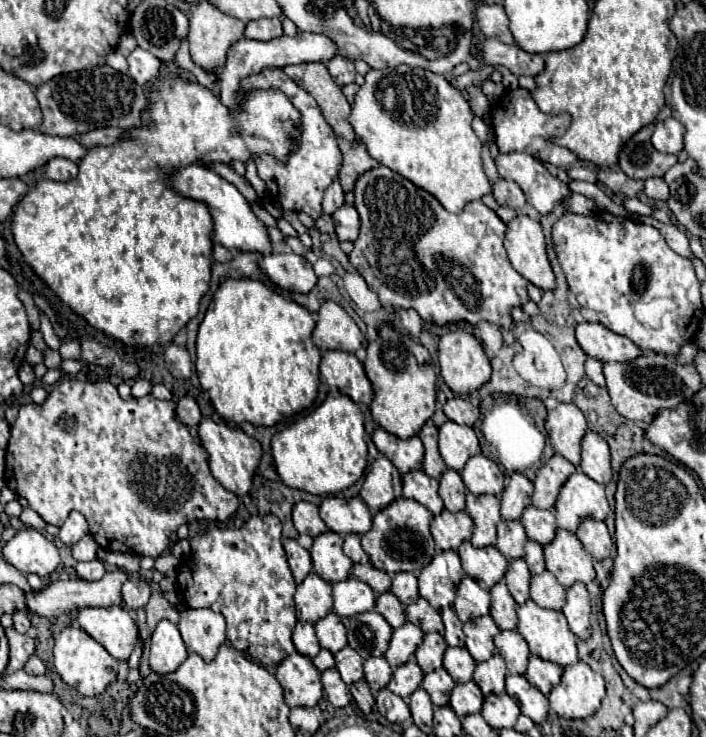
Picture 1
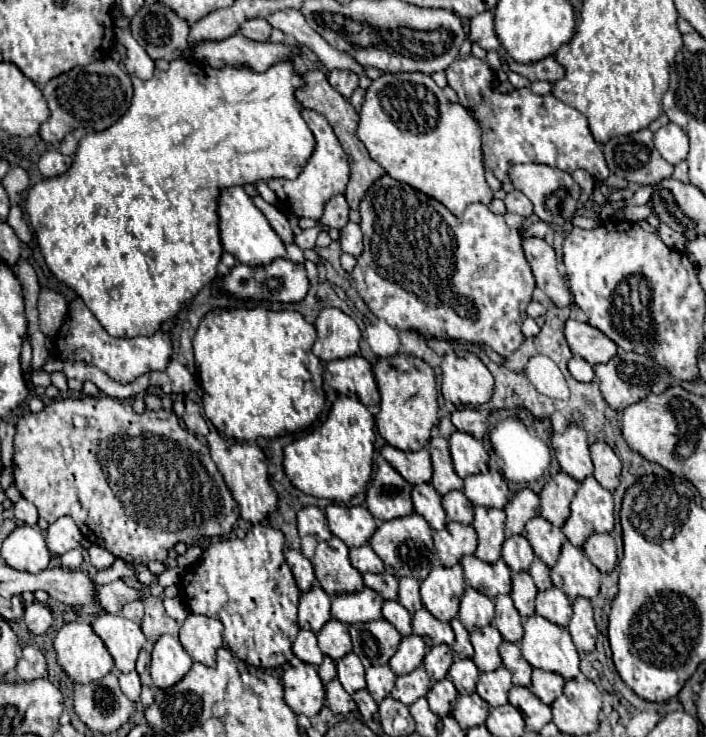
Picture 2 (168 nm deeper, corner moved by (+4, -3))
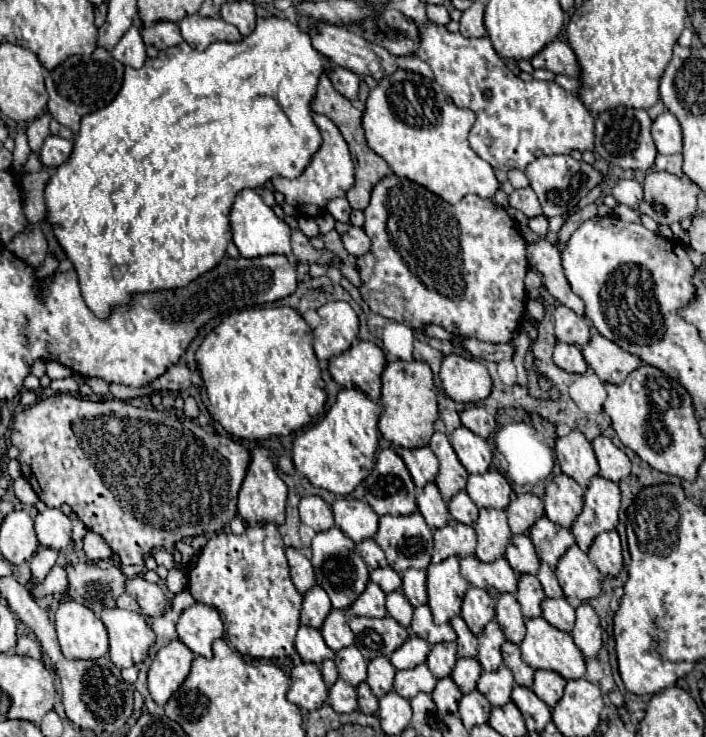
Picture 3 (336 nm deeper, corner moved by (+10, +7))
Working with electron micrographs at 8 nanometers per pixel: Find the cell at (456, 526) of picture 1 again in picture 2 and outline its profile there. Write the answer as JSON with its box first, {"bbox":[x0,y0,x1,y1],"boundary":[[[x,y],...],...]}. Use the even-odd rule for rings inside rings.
{"bbox":[433,522,477,567],"boundary":[[[447,522],[445,530],[433,532],[435,551],[443,566],[451,567],[461,562],[463,556],[473,554],[477,546],[477,534],[473,526]]]}

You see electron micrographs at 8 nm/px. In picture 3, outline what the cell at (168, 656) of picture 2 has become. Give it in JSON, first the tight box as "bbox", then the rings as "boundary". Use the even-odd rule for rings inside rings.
{"bbox":[149,640,195,706],"boundary":[[[181,640],[169,642],[155,654],[149,666],[149,692],[159,706],[163,706],[165,700],[169,700],[169,696],[173,696],[181,686],[189,674],[193,658],[195,654]]]}

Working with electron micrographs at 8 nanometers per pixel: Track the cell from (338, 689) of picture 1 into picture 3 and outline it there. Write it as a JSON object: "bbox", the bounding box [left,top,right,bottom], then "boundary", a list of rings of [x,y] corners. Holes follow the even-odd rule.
{"bbox":[329,678,357,714],"boundary":[[[341,678],[329,688],[329,704],[335,712],[349,714],[357,710],[357,692],[353,686],[345,684]]]}

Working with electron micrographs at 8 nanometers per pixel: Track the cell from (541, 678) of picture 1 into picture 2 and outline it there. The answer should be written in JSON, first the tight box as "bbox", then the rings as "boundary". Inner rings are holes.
{"bbox":[531,670,565,706],"boundary":[[[533,670],[531,692],[541,702],[551,706],[555,702],[555,698],[559,698],[559,694],[563,694],[563,686],[565,686],[565,680],[559,674],[545,672],[545,670]]]}

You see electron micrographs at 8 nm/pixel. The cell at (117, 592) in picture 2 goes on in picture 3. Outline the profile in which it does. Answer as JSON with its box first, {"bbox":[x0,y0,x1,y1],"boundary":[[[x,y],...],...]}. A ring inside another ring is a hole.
{"bbox":[125,576,165,616],"boundary":[[[133,576],[125,582],[125,592],[137,600],[141,606],[141,614],[145,616],[157,616],[165,608],[165,598],[163,590],[157,584],[147,582],[141,576]]]}

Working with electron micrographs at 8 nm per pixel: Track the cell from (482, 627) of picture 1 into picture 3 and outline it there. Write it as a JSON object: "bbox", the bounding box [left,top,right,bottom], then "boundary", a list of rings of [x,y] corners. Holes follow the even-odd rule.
{"bbox":[477,620,505,672],"boundary":[[[491,620],[491,622],[483,628],[483,632],[477,634],[477,642],[479,642],[479,644],[477,644],[477,660],[481,662],[483,670],[485,670],[485,672],[497,670],[497,668],[503,664],[499,648],[501,648],[501,644],[505,642],[505,636],[503,636],[499,624],[497,624],[495,620]]]}

